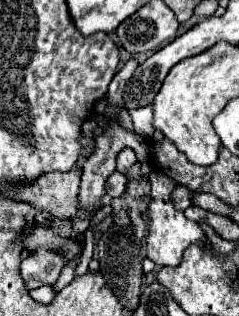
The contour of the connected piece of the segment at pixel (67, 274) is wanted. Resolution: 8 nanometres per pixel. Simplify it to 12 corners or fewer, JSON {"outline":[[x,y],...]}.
{"outline":[[80,260],[74,264],[66,264],[62,268],[62,274],[58,282],[54,284],[54,290],[62,290],[66,284],[74,280],[76,266]]}

